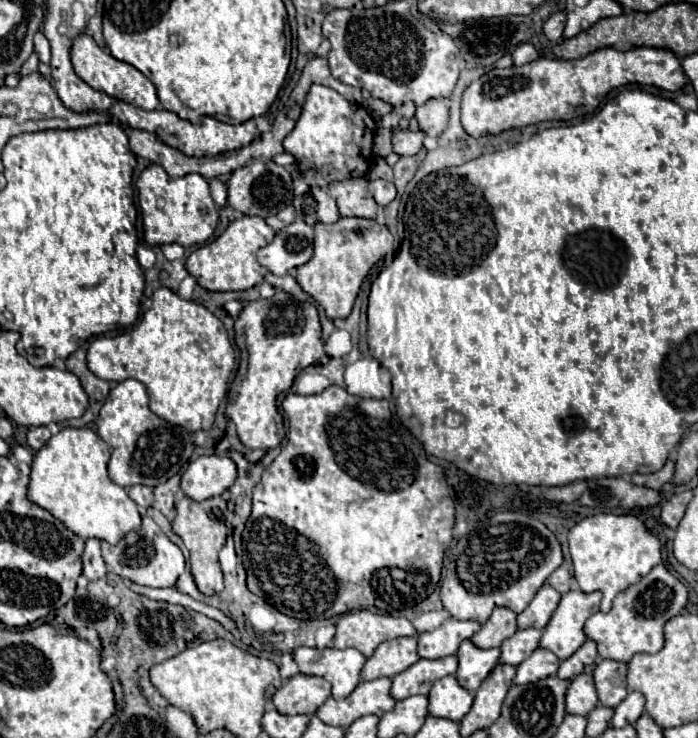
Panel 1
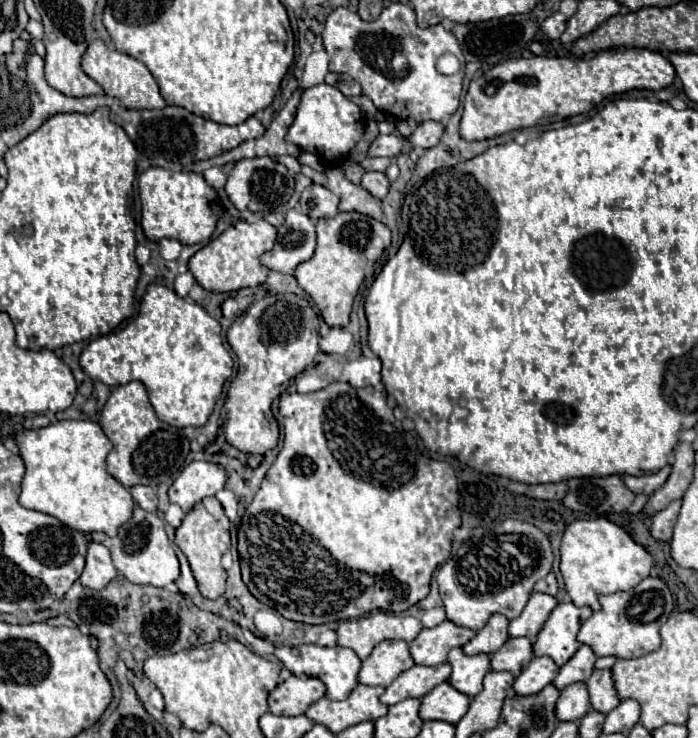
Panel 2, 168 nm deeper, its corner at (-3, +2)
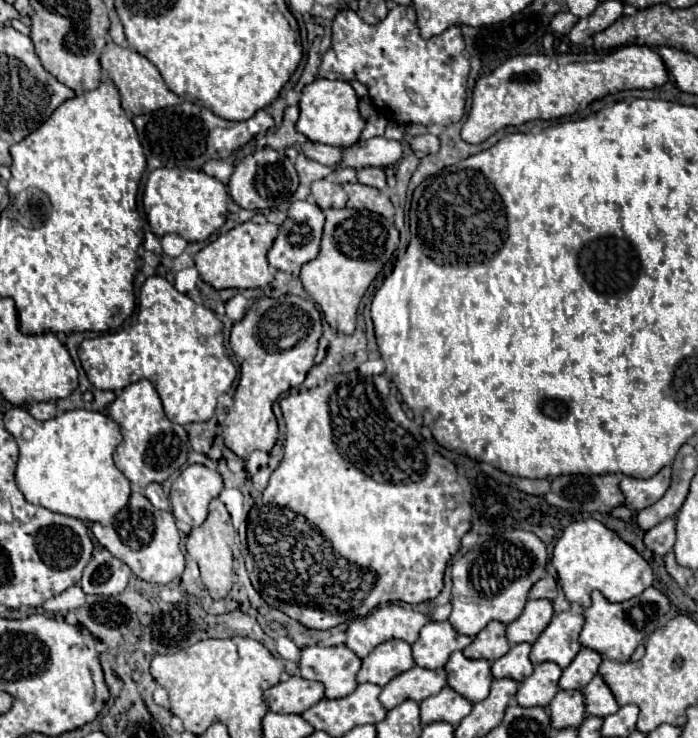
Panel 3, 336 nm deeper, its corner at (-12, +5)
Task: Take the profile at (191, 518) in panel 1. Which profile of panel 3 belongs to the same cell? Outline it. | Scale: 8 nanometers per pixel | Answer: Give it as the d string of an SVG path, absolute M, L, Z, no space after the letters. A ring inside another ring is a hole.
M214 498L210 502L210 512L208 512L206 522L200 528L194 528L186 540L188 554L200 566L202 582L204 582L206 590L210 592L212 600L222 600L232 590L232 546L230 544L232 544L234 536L236 536L236 532L232 528L232 520L230 520L226 506L218 498Z

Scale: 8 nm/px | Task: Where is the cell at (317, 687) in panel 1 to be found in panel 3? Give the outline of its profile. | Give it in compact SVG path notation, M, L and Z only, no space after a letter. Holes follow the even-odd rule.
M290 676L286 682L266 690L262 698L276 714L302 714L324 698L324 686L302 676Z

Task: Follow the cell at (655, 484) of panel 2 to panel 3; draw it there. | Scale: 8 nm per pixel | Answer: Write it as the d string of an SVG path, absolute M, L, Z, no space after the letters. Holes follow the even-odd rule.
M670 466L662 468L656 476L648 480L638 480L630 476L624 476L620 480L620 490L624 494L624 506L634 512L640 512L652 506L654 502L658 502L668 490L668 486L670 486Z

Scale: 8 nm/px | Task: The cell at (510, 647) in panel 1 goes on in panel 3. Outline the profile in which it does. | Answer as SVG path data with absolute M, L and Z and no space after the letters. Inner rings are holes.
M514 644L502 658L492 662L492 676L494 678L512 678L522 682L532 674L532 662L528 658L530 644Z

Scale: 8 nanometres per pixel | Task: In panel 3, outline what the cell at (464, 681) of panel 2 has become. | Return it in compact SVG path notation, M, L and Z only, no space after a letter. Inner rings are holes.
M454 652L448 658L444 670L448 676L448 686L472 704L488 696L492 674L486 660L470 660L462 652Z

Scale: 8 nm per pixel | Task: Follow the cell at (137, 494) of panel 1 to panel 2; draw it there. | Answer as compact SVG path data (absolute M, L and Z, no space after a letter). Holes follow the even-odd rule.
M135 485L135 487L131 487L131 495L133 495L135 503L141 509L153 511L153 513L157 511L157 495L155 495L155 491L151 487L147 487L147 485Z

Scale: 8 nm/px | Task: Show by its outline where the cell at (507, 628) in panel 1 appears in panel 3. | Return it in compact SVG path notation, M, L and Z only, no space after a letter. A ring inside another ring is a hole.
M490 622L480 634L474 636L472 644L462 650L462 654L470 660L488 660L494 662L496 658L504 656L510 650L506 640L506 624Z

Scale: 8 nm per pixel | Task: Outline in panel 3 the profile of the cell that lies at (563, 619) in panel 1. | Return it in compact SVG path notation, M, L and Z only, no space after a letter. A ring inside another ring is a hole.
M562 612L554 616L540 634L540 638L532 644L530 662L532 664L556 662L560 668L566 668L582 648L578 642L582 624L584 624L582 614Z

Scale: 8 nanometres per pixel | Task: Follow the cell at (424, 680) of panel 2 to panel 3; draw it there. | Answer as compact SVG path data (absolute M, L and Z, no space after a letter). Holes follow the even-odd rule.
M414 666L396 678L392 678L380 694L380 702L386 710L392 710L404 700L422 702L428 696L438 694L446 686L446 672L444 668L438 670L426 670L420 666Z

